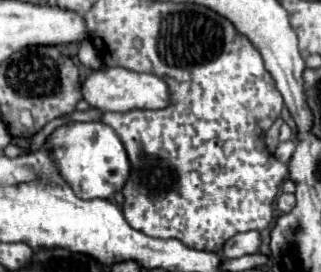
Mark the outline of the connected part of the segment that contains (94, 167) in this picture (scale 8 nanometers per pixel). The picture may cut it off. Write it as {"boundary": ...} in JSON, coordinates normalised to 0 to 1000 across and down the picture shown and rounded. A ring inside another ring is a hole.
{"boundary":[[[231,449],[218,463],[187,463],[156,500],[150,529],[168,537],[168,581],[181,581],[193,647],[249,728],[343,728],[349,706],[380,699],[405,603],[374,507],[343,463],[318,449]]]}

